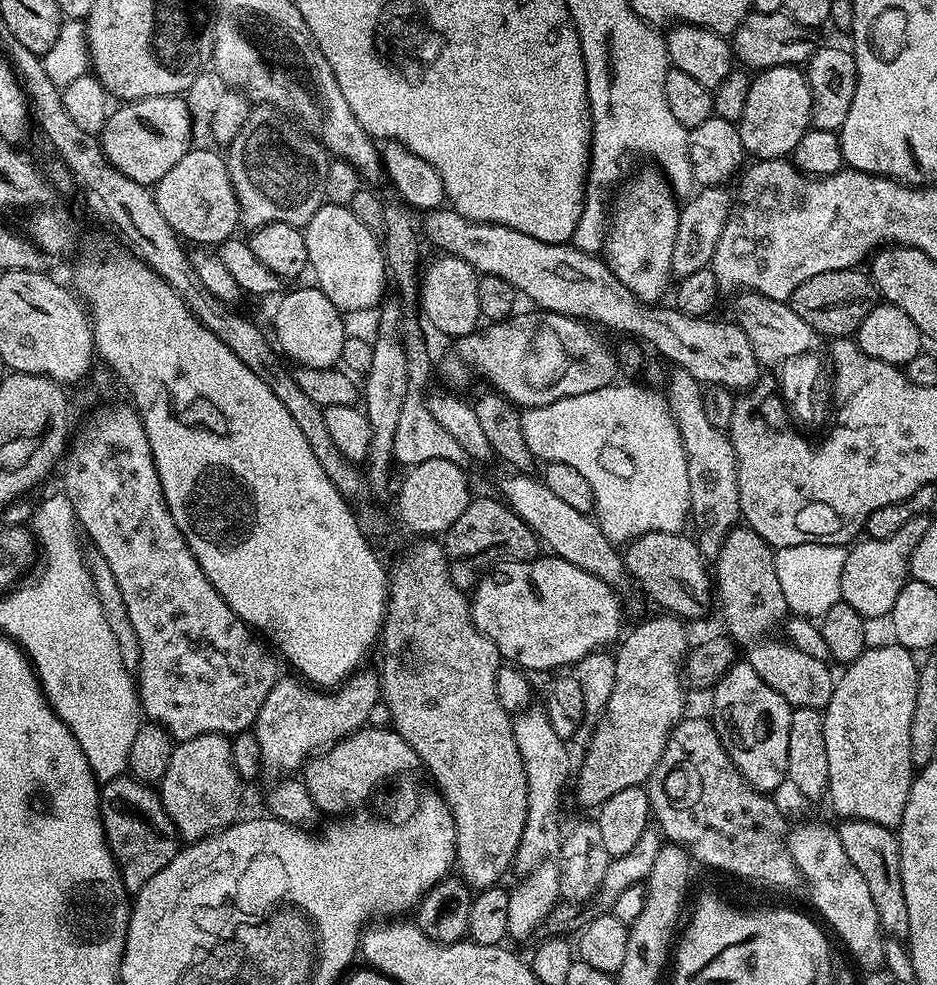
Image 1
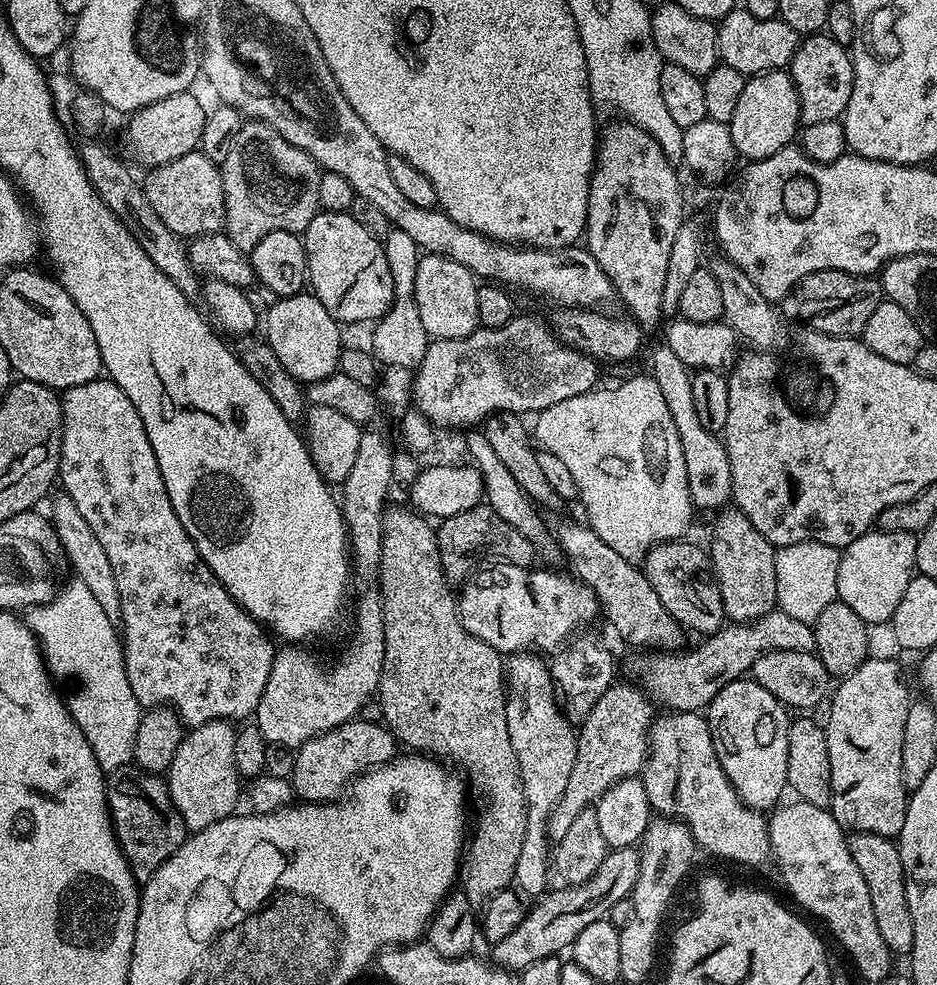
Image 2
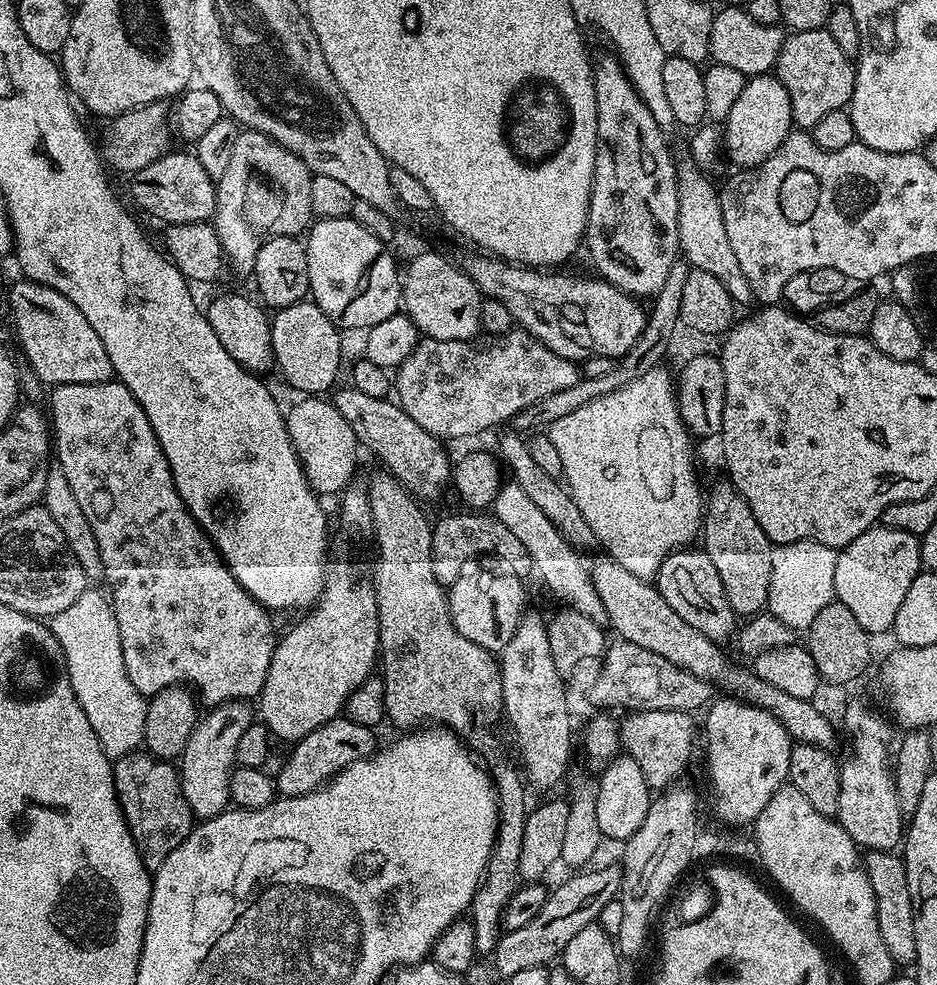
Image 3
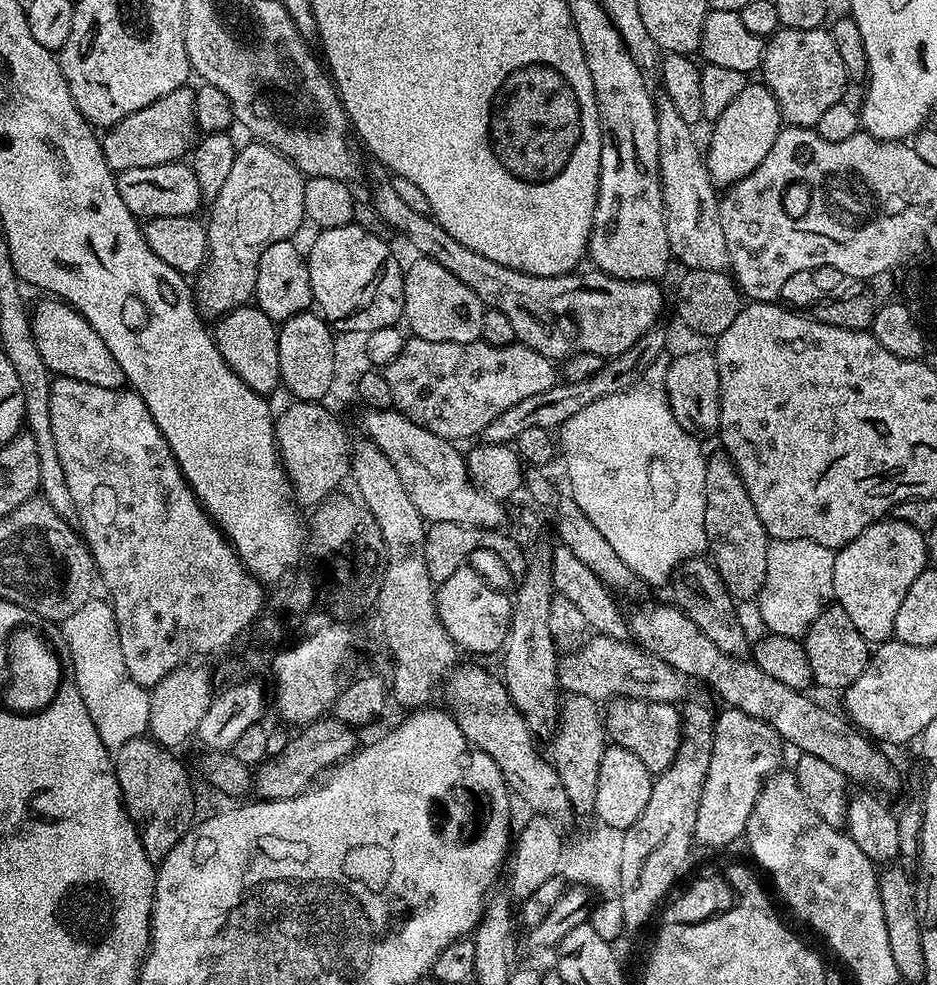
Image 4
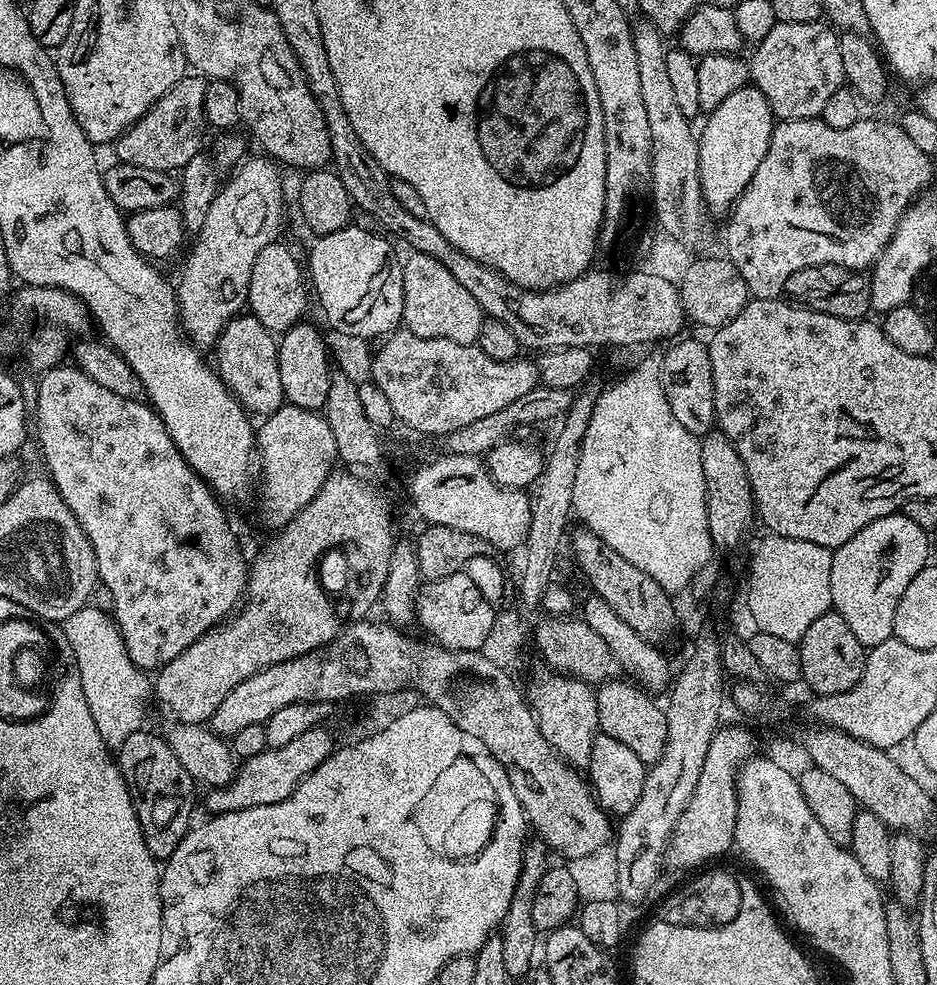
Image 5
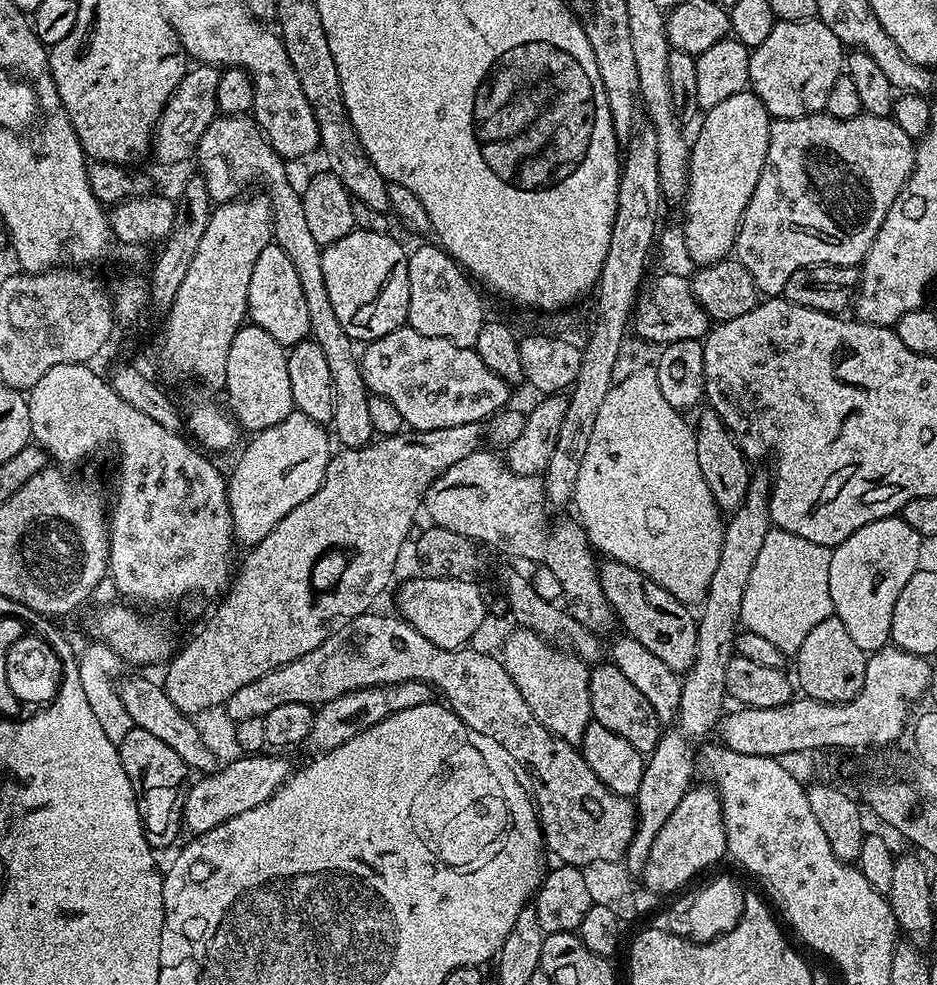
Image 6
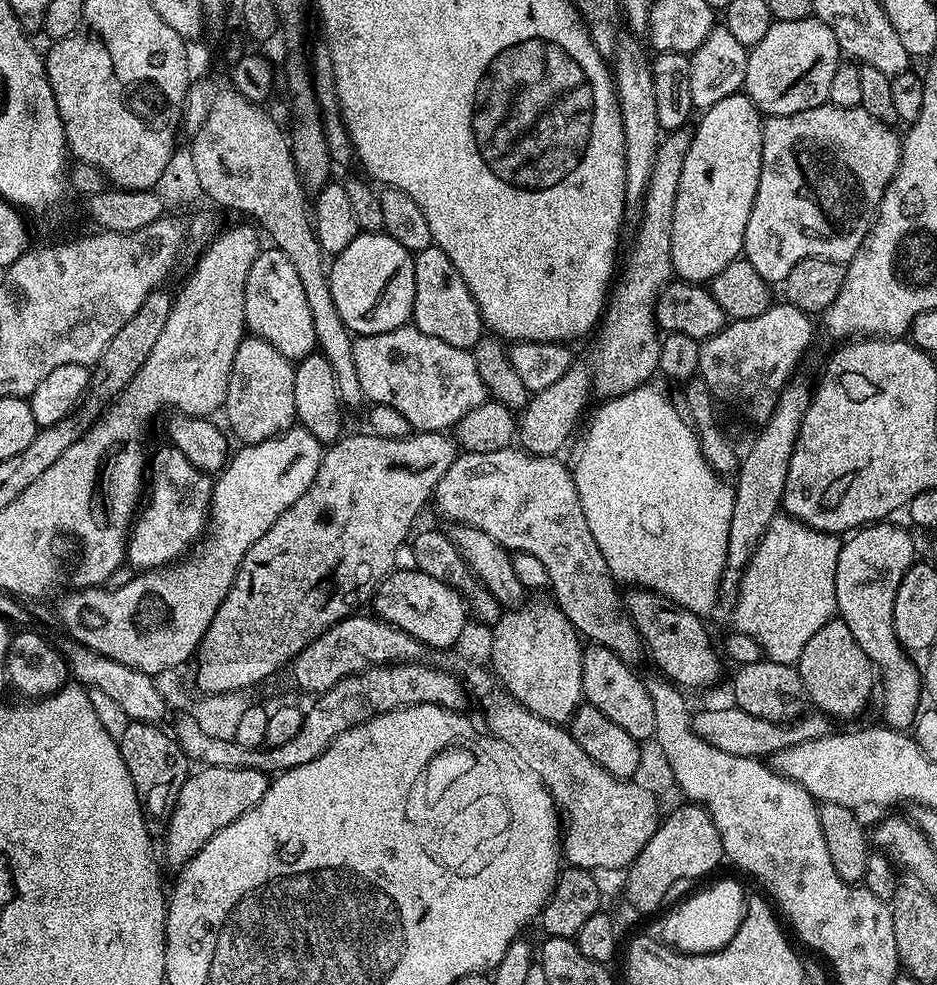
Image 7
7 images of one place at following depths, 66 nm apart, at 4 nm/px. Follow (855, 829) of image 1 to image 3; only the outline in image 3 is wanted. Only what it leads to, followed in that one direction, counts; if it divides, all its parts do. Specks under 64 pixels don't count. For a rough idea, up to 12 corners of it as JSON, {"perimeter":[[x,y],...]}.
{"perimeter":[[895,851],[862,856],[878,934],[915,965],[914,893]]}

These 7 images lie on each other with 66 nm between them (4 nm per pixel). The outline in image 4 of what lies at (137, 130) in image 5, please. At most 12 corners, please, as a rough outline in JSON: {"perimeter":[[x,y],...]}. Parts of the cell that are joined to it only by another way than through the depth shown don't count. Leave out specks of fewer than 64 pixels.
{"perimeter":[[184,85],[101,137],[114,172],[181,161],[198,136]]}

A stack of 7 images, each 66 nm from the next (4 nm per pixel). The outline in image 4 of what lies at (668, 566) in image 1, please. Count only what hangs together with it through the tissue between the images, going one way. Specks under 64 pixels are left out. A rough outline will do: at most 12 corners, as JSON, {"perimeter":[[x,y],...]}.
{"perimeter":[[709,561],[673,572],[673,601],[723,653],[751,655],[737,603]]}

